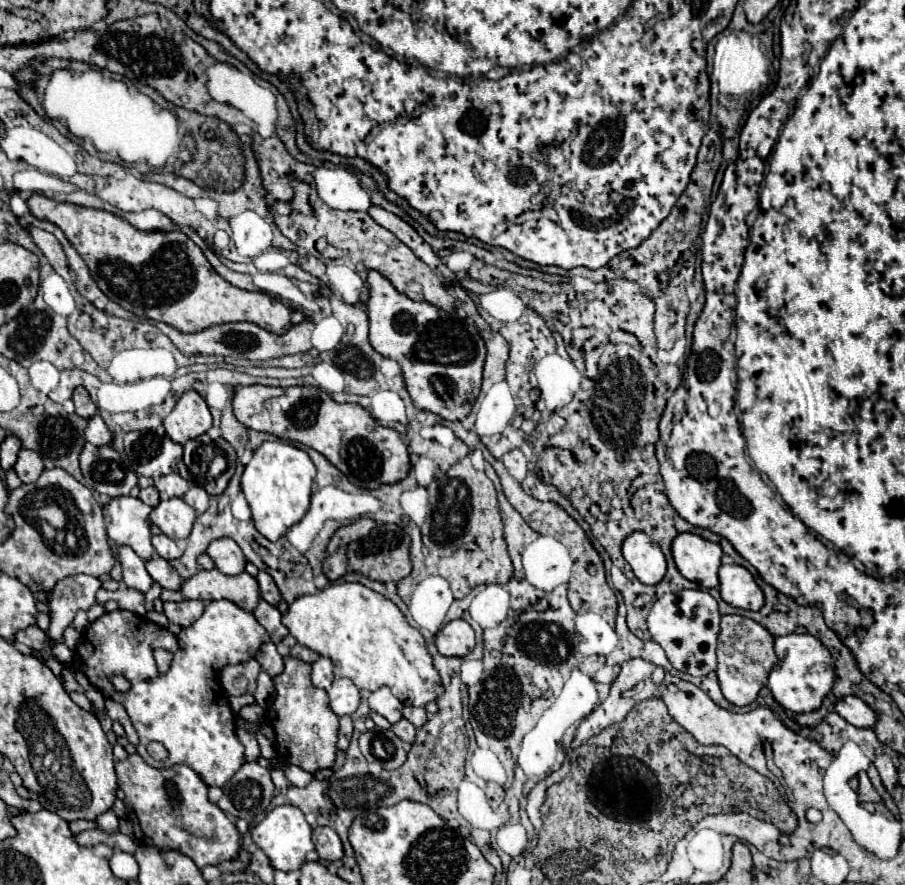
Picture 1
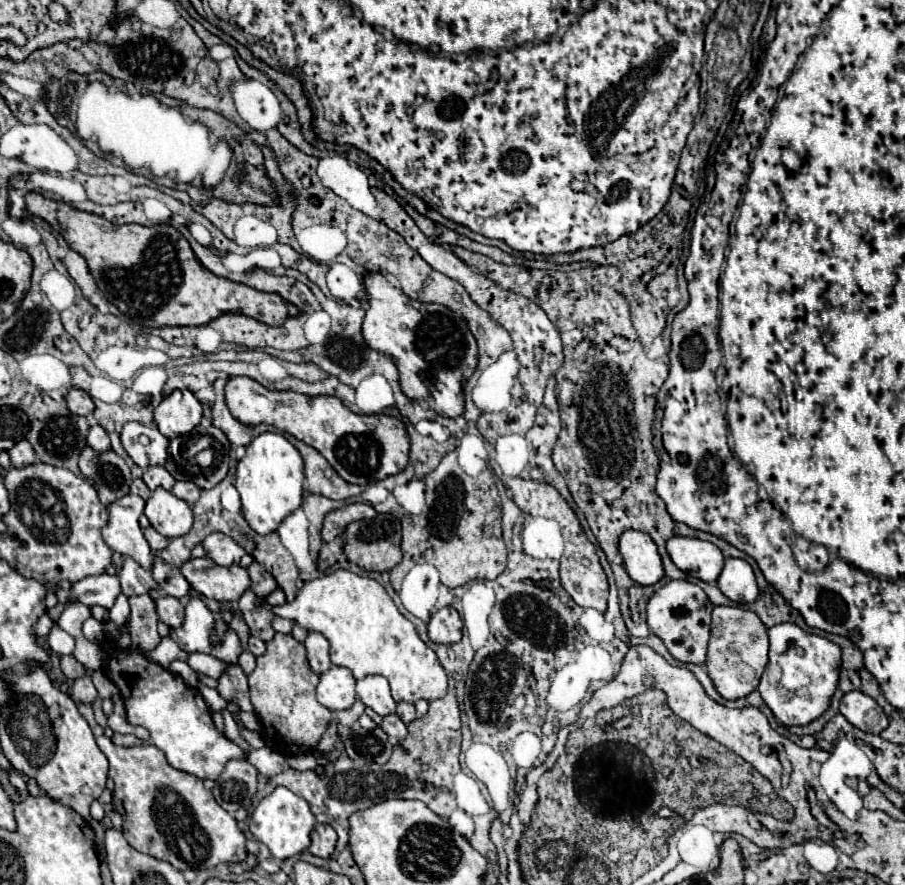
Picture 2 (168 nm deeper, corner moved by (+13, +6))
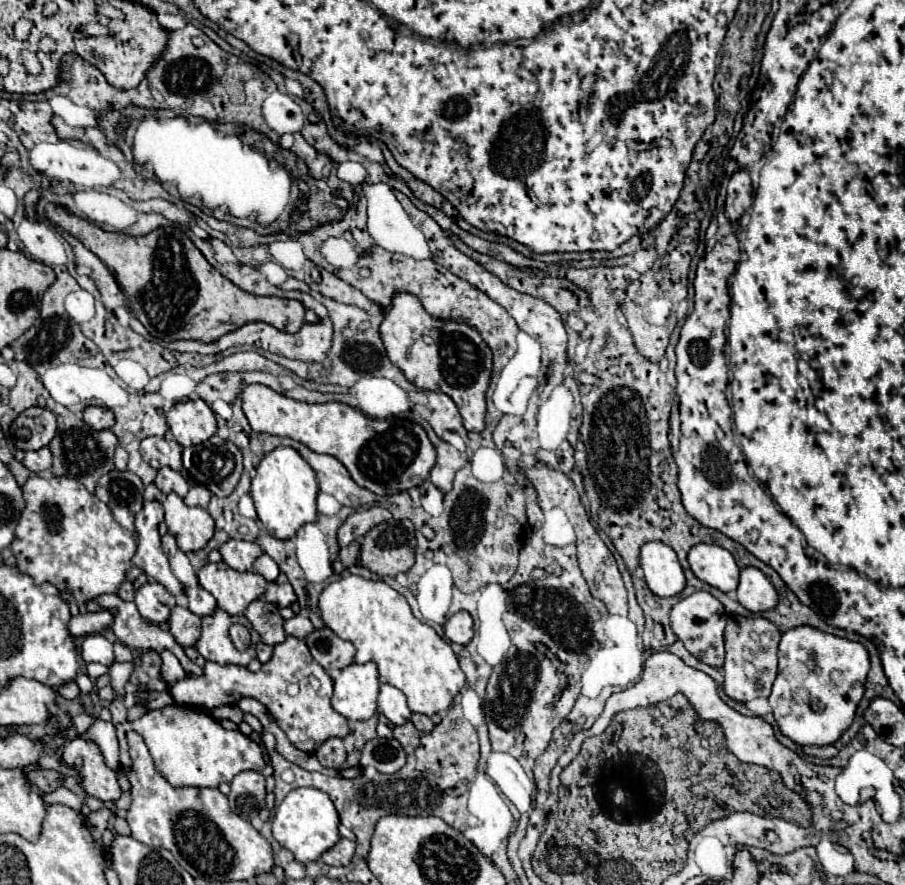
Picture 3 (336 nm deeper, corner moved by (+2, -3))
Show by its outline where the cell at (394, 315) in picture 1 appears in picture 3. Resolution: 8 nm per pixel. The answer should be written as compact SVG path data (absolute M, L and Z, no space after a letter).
M396 294L384 322L380 324L380 336L386 346L388 358L404 372L404 376L414 386L448 394L462 414L464 428L470 432L484 430L486 390L492 374L492 350L480 338L476 328L468 324L436 320L424 310L416 296Z

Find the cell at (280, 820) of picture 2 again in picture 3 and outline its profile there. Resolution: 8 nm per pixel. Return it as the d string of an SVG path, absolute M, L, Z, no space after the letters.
M296 788L276 808L272 832L274 832L274 838L296 856L296 860L300 860L302 864L308 864L320 858L322 852L332 848L340 840L338 826L340 826L338 810L326 792L318 788Z

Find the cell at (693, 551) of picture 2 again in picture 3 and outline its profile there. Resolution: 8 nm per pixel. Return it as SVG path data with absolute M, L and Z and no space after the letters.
M696 544L688 554L688 562L696 578L700 578L702 582L708 582L722 592L736 590L740 568L734 556L722 546Z

